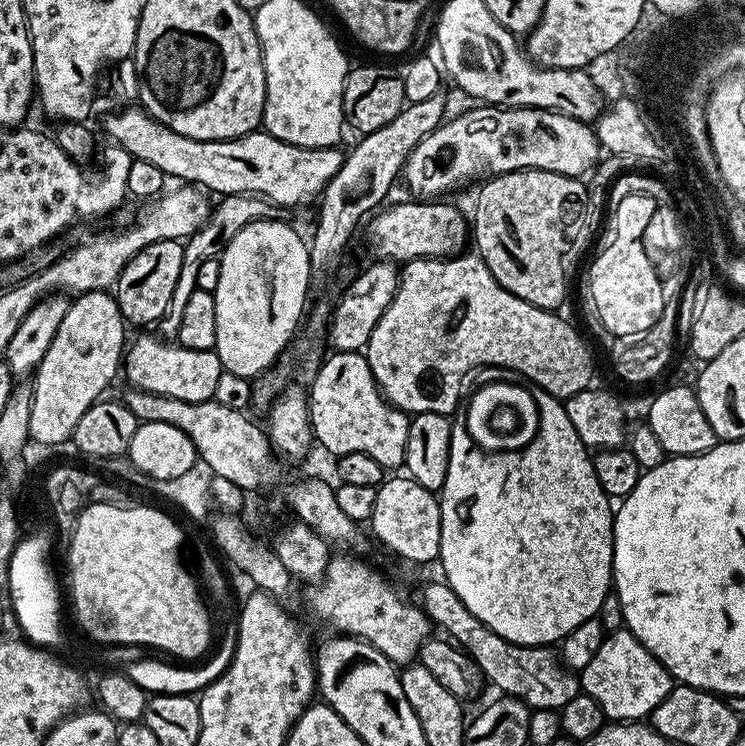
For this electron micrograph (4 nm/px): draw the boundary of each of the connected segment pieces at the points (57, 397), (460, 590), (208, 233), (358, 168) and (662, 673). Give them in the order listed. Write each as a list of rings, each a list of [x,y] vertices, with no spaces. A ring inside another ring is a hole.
[[[111,291],[82,292],[69,303],[66,318],[62,318],[62,326],[58,326],[58,334],[54,334],[54,342],[50,342],[46,358],[42,358],[34,373],[36,384],[34,383],[32,391],[32,409],[28,427],[32,440],[51,446],[58,446],[63,440],[71,441],[72,432],[78,426],[78,418],[82,418],[82,414],[86,414],[86,410],[90,410],[90,406],[107,393],[104,391],[111,386],[116,371],[119,368],[121,371],[122,361],[126,356],[124,328],[126,329],[126,321]]]
[[[540,392],[535,397],[540,412],[540,428],[536,437],[524,448],[512,451],[483,451],[473,443],[471,435],[463,427],[456,426],[452,429],[452,449],[450,450],[450,462],[446,470],[446,482],[440,488],[438,499],[440,501],[440,513],[442,514],[442,542],[438,565],[444,571],[443,579],[462,598],[466,610],[478,618],[494,634],[506,638],[515,644],[535,644],[537,646],[552,646],[563,640],[566,634],[570,634],[582,622],[594,620],[599,617],[602,598],[613,587],[612,583],[612,521],[614,519],[613,501],[604,493],[602,486],[596,477],[596,471],[592,465],[593,453],[584,445],[578,433],[574,430],[573,423],[567,417],[563,403],[548,392]]]
[[[234,194],[217,199],[217,201],[215,201],[205,224],[183,241],[182,274],[178,274],[178,286],[174,286],[174,298],[170,298],[170,306],[166,310],[166,314],[158,322],[158,332],[161,337],[179,337],[182,314],[186,311],[186,302],[190,302],[190,294],[194,294],[198,288],[198,269],[206,262],[217,259],[230,242],[230,238],[234,238],[234,234],[241,232],[250,222],[274,220],[278,216],[277,205],[263,196]]]
[[[447,89],[435,91],[423,102],[407,103],[398,115],[386,126],[376,131],[365,133],[351,151],[348,150],[338,173],[324,187],[319,197],[320,217],[316,220],[316,233],[308,244],[310,258],[309,289],[313,293],[320,292],[328,284],[328,279],[336,272],[344,247],[352,236],[352,231],[371,217],[385,203],[388,192],[396,178],[403,171],[403,166],[414,146],[428,133],[443,123],[447,115]]]
[[[625,628],[609,633],[578,675],[581,691],[598,702],[607,721],[615,723],[647,719],[674,687],[665,667]]]

